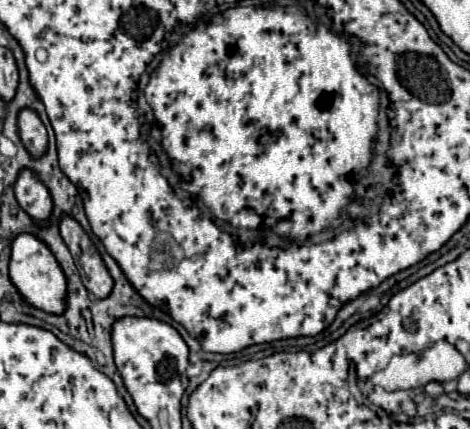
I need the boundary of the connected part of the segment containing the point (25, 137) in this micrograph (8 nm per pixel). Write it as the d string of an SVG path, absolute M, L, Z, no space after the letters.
M22 108L18 114L18 128L20 128L20 138L26 146L26 150L38 158L46 152L48 138L46 138L46 126L42 124L40 116L32 108Z

